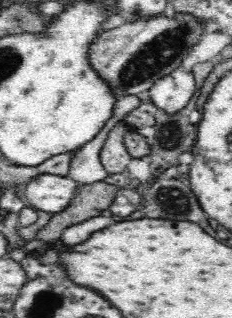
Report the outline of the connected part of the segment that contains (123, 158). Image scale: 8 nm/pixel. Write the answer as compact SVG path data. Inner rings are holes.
M124 120L117 121L109 130L107 139L101 147L99 159L103 168L110 175L112 173L123 173L127 169L132 157L124 144L124 134L130 129Z

